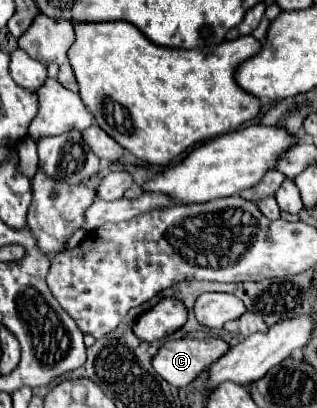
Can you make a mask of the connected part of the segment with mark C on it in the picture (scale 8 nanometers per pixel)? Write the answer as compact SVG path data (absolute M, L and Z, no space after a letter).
M221 338L207 340L171 340L163 344L153 358L153 368L171 386L183 388L193 382L207 366L219 360L229 350L229 344Z

